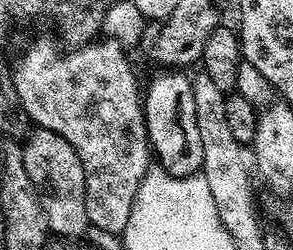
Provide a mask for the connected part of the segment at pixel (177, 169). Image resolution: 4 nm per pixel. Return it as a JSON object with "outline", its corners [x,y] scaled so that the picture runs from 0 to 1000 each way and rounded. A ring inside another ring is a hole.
{"outline":[[[553,280],[495,356],[488,432],[512,580],[543,660],[580,704],[642,708],[686,684],[693,584],[669,492],[669,416],[652,316],[601,280]]]}

